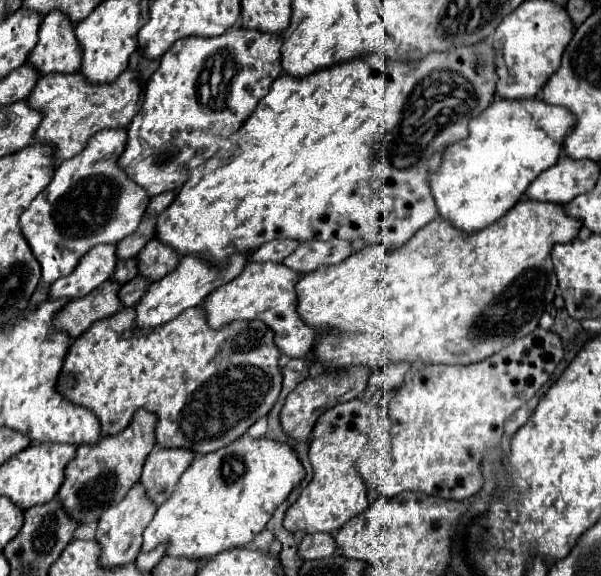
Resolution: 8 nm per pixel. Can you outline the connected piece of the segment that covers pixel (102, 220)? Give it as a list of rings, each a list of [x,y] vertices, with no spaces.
[[[100,130],[90,138],[86,150],[78,154],[78,158],[70,158],[70,162],[62,162],[50,180],[50,184],[32,200],[32,204],[20,216],[20,228],[26,236],[34,258],[42,266],[42,280],[46,284],[56,282],[62,276],[68,276],[78,266],[80,258],[98,244],[116,244],[126,236],[134,234],[138,228],[142,214],[148,206],[146,192],[136,186],[126,174],[116,166],[116,158],[122,154],[126,144],[126,130]]]

